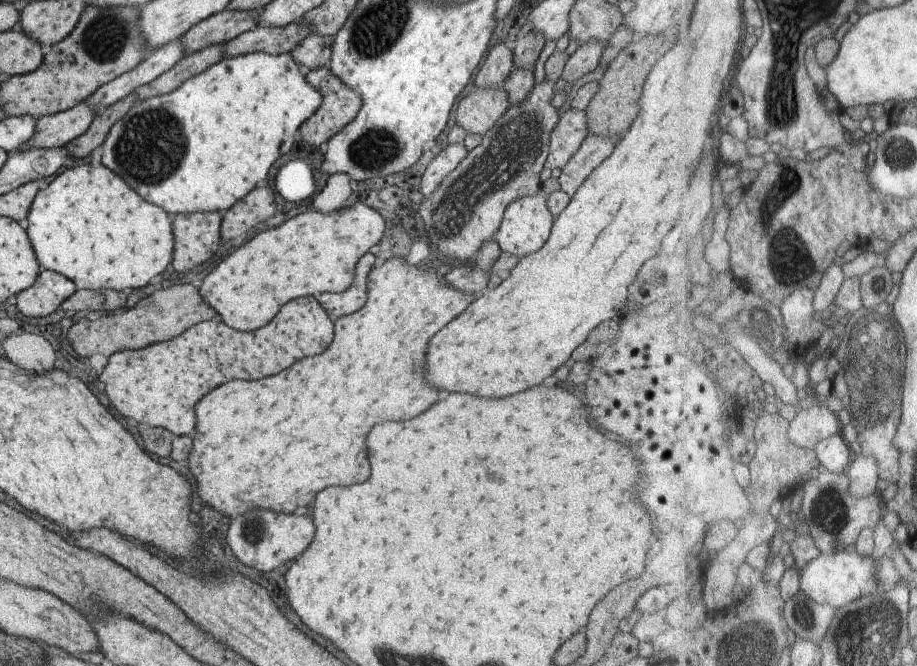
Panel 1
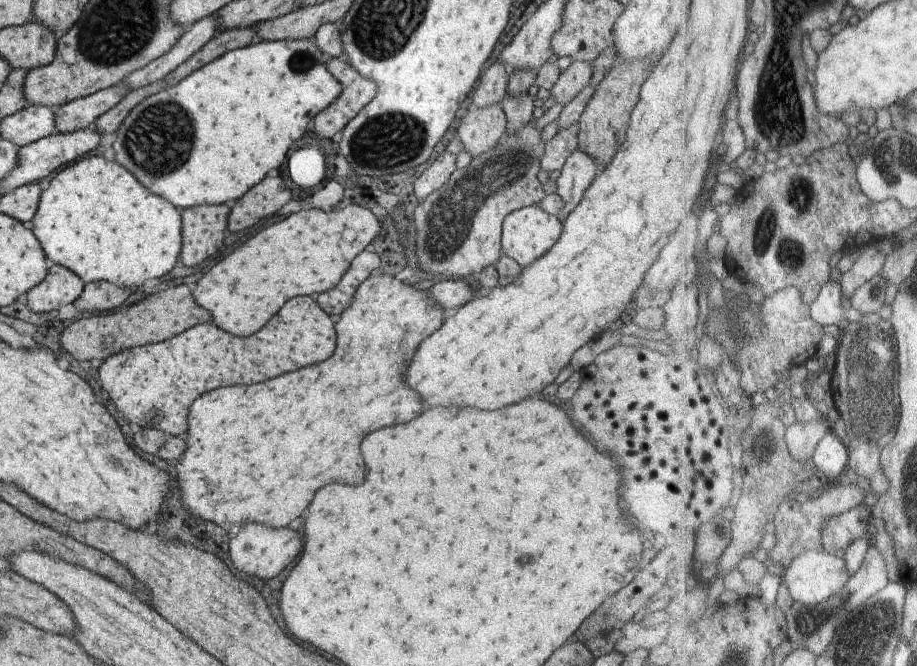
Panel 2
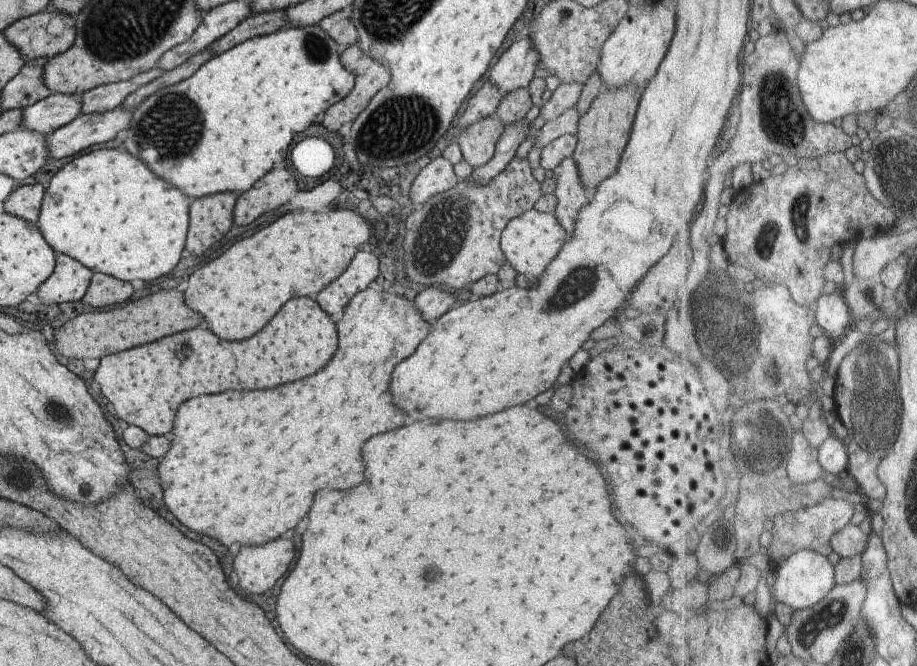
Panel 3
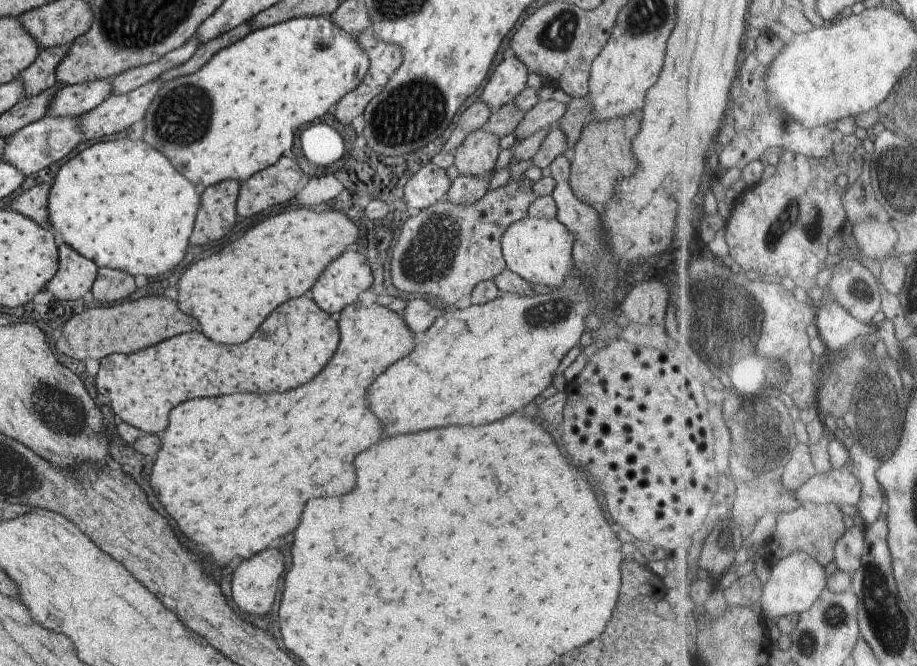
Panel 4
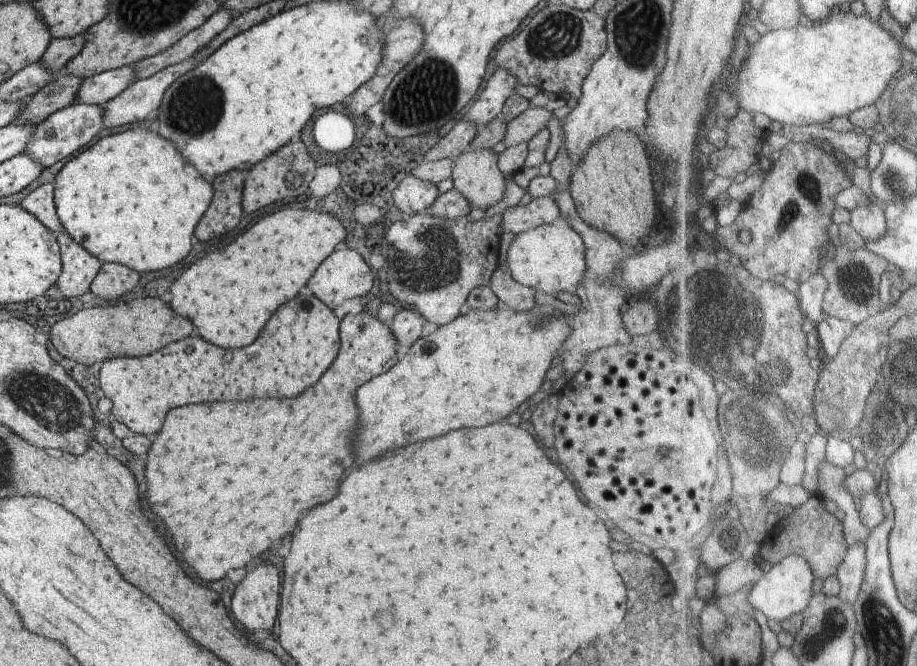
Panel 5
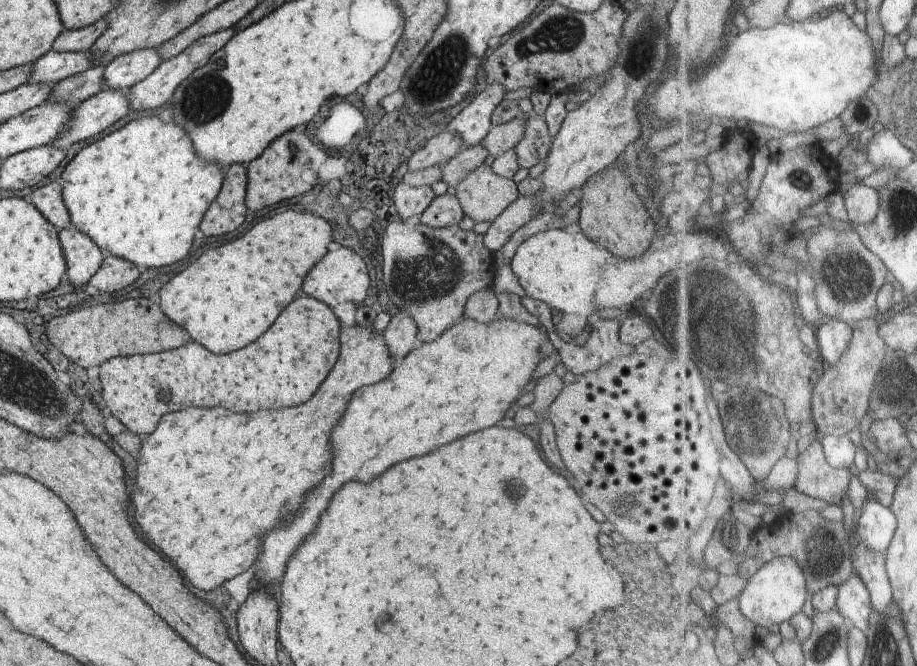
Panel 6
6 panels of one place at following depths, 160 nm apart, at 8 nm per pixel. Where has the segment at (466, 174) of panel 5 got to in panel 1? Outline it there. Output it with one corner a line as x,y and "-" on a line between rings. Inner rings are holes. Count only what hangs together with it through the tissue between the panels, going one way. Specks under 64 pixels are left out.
473,88
469,90
455,108
455,124
467,134
480,137
495,126
508,108
504,90
497,88

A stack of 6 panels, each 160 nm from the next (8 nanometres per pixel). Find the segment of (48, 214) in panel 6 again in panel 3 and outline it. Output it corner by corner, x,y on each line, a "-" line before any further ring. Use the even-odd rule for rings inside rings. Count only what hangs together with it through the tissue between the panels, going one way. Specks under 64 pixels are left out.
39,183
17,187
2,202
3,210
34,225
38,221
43,193
44,188

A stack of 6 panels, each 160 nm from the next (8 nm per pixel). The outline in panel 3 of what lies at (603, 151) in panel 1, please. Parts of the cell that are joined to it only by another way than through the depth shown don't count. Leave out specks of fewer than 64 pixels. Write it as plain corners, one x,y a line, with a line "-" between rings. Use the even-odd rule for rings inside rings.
572,157
564,158
553,170
556,205
554,217
567,235
571,234
577,211
587,204
589,193
585,190

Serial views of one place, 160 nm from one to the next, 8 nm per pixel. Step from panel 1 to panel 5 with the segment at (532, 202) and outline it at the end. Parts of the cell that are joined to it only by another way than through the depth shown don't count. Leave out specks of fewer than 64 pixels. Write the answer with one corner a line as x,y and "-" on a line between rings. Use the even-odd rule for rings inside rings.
544,224
517,233
509,243
506,265
513,281
535,292
556,296
557,293
575,294
583,282
584,244
569,226

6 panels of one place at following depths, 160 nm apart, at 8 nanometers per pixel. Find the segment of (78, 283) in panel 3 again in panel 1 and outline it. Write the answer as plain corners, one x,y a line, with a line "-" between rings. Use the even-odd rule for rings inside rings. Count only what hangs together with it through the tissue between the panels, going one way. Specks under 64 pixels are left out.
41,268
35,282
15,295
16,310
27,318
41,319
51,314
76,290
71,280

